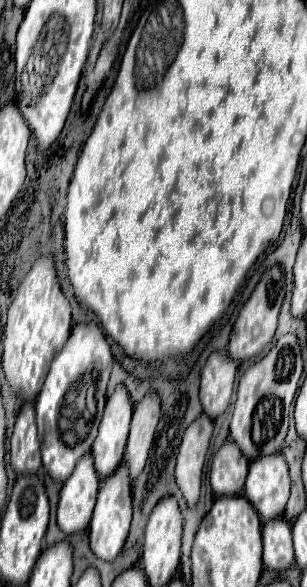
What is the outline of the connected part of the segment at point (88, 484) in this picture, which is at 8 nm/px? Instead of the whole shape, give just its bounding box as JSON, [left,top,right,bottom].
[57,453,99,533]

